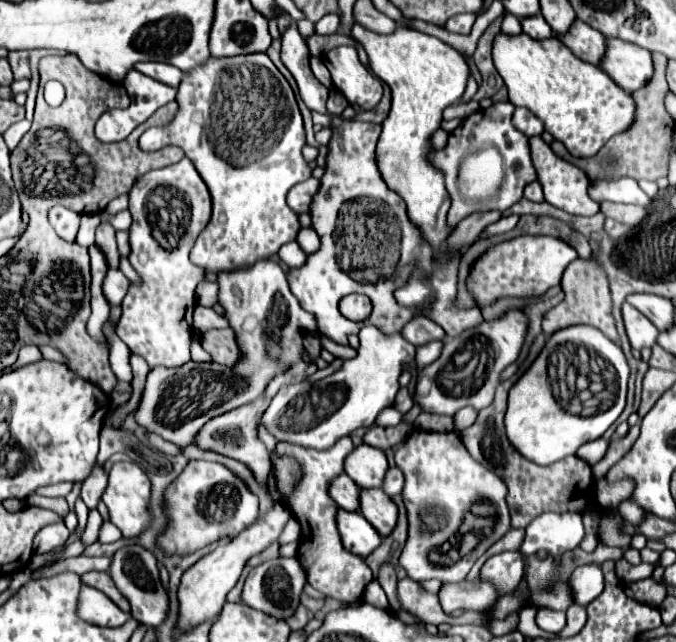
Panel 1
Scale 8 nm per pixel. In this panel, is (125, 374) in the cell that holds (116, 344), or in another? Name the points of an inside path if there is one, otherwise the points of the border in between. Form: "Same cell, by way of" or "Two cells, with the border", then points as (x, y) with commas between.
Same cell, by way of (119, 359)

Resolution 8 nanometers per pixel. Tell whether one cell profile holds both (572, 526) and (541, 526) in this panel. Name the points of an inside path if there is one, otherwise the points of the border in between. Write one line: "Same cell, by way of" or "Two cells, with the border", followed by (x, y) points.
Same cell, by way of (557, 526)

